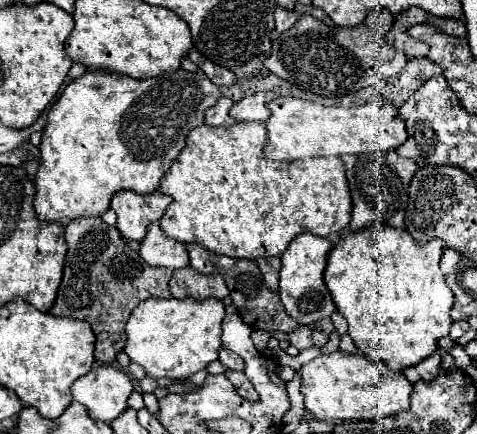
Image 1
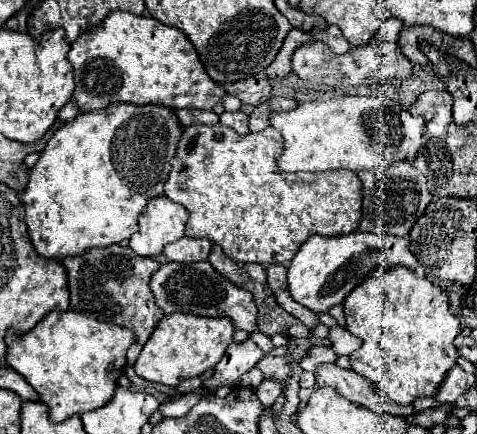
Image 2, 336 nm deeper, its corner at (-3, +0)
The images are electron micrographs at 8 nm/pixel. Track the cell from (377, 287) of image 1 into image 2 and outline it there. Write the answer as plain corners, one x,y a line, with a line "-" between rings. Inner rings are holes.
393,266
385,274
371,272
343,304
347,330
361,340
361,348
351,354
351,368
373,382
387,398
401,406
409,406
419,396
435,396
445,374
455,366
459,350
453,340
461,332
459,318
449,312
449,296
427,278
415,276
409,268

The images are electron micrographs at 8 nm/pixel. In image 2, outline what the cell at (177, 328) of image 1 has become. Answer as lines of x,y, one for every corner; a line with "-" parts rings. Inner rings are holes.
175,312
159,322
155,332
143,346
133,370
137,372
137,376
145,380
177,386
185,378
195,378
201,376
205,370
215,368
231,342
233,342
233,324
227,316
203,318

